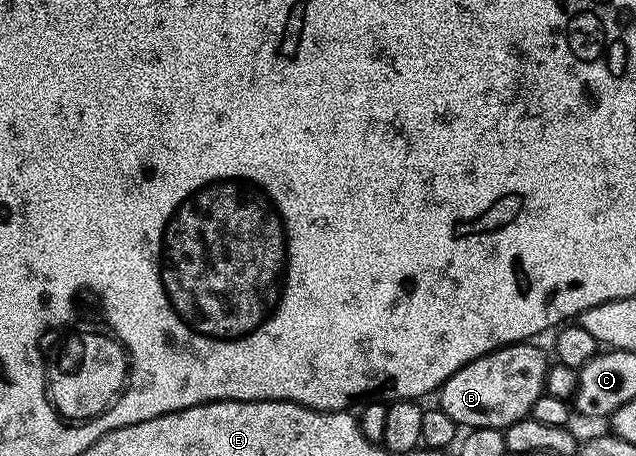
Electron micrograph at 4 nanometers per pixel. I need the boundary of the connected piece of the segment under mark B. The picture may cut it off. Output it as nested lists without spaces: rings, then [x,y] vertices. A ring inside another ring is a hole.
[[[521,342],[518,344],[505,344],[494,352],[487,352],[479,356],[474,362],[462,366],[462,370],[455,372],[445,384],[438,389],[438,406],[450,418],[454,418],[457,426],[465,429],[473,428],[498,428],[506,429],[514,422],[525,419],[531,413],[534,402],[538,397],[545,395],[544,379],[548,376],[550,360],[544,357],[540,348],[535,348],[535,343]]]

